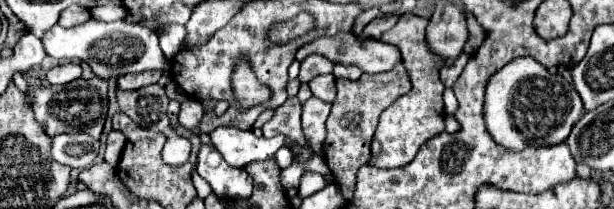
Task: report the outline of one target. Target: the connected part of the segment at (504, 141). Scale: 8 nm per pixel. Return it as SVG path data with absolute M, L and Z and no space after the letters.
M530 56L514 58L490 76L484 96L484 122L488 134L496 144L510 152L520 152L524 148L556 146L566 142L572 126L584 114L584 104L574 86L560 76L550 72L540 62Z

